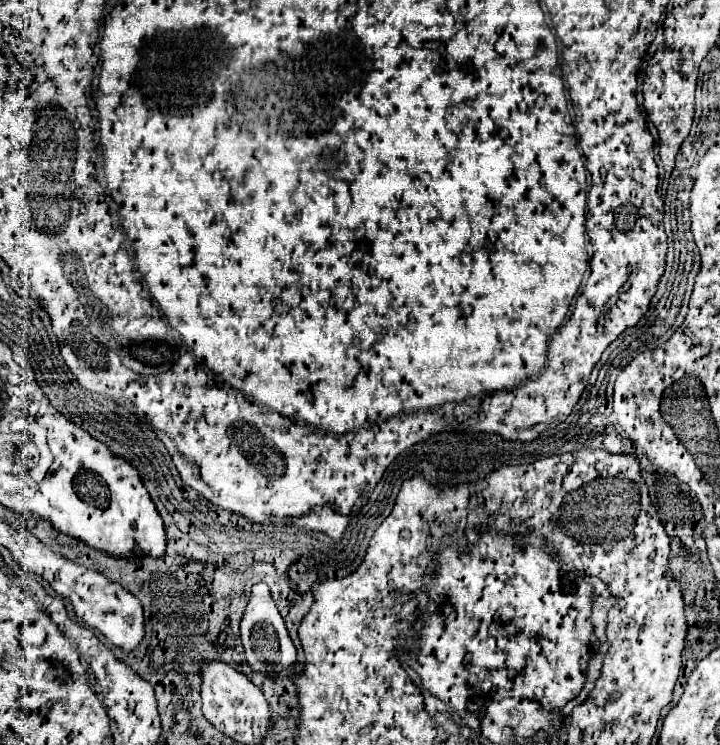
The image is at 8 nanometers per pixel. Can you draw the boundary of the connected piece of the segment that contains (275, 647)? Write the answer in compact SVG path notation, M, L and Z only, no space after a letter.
M256 583L252 587L250 601L242 615L240 635L242 635L242 645L246 651L246 661L254 671L282 671L296 661L296 647L294 647L292 639L288 637L284 619L278 613L276 603L274 603L266 583Z

